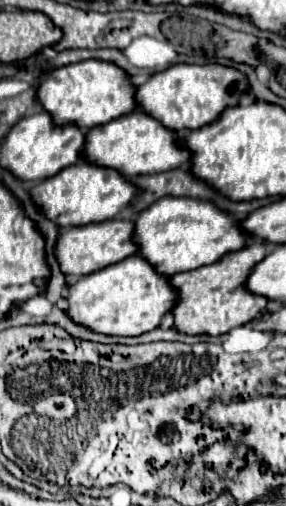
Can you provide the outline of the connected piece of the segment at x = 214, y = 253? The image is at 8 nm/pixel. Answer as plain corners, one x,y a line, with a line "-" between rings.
162,197
138,213
132,241
136,241
140,257
144,257
156,269
156,273
176,275
216,263
226,253
242,249
248,235
240,231
236,219
218,211
212,203
190,197

